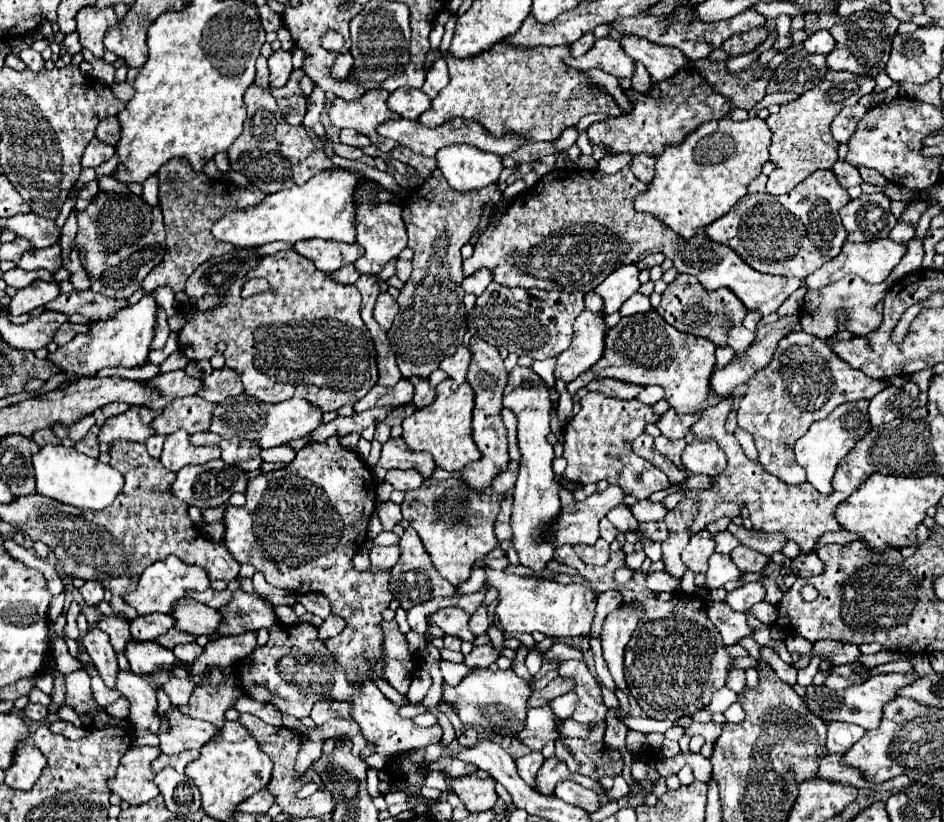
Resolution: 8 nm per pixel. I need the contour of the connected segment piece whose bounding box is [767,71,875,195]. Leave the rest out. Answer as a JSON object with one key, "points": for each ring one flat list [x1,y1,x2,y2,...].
{"points":[[827,71,827,75,807,93,791,103,783,103,777,113,767,117,767,125,773,133,773,145,769,149,775,169,767,181,767,193,783,195,817,169,831,169,837,161,837,141,833,139,829,125,833,117,847,105,855,105,859,97,871,93,875,81,869,77,853,77,845,71]]}

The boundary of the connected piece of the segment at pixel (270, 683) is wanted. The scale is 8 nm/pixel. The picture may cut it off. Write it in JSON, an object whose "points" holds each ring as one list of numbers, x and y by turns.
{"points":[[241,589,233,591,233,599,219,609,223,623,219,623,217,631,211,635,213,639,219,639,221,635,229,635,229,629,225,627,227,617,241,621,237,617,237,611,243,611,247,615,253,615,253,629,265,627,269,631,269,641,265,645,257,645,253,653,249,653,235,669,235,679,241,685,243,693,247,693,251,699,259,703,271,703,275,705,283,715,293,715,297,719,303,719,311,713,313,705,317,701,349,701,351,703,351,717,359,723,365,739,375,745,375,751,383,757,403,753,405,749,413,747,427,747,431,743,441,741,443,729,439,725,433,727,417,727,409,719,397,717,397,705,391,703,371,679,361,679,357,683,347,679,347,669,335,661,335,657,327,649,327,641,321,641,317,637,317,627,313,627,307,621,299,621,295,625,285,625,275,615,273,605,265,601,257,593,245,593]]}

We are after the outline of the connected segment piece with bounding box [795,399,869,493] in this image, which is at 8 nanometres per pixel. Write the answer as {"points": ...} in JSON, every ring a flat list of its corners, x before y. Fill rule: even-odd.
{"points":[[865,399,839,405,837,409,833,409,833,413,827,419,815,421,809,427,809,431,795,443,795,461,807,471,807,481,819,493,831,493,831,479,835,475,835,469,837,469,839,461,869,431,867,405,869,405,869,401,865,401]]}

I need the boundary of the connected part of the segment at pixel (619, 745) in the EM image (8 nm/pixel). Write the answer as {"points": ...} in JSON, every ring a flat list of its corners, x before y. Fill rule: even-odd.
{"points":[[608,709,606,723,607,728,603,741,608,747,613,747,621,753,624,762,622,776,625,777,625,781,631,781,631,767,634,763,634,756,625,748,625,739,629,729,618,718,616,720,616,712,613,709]]}

